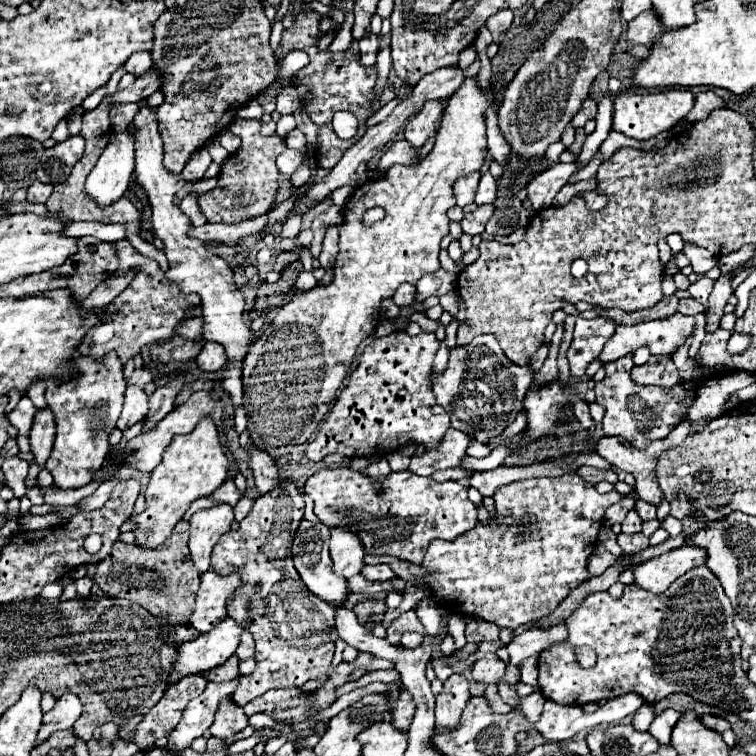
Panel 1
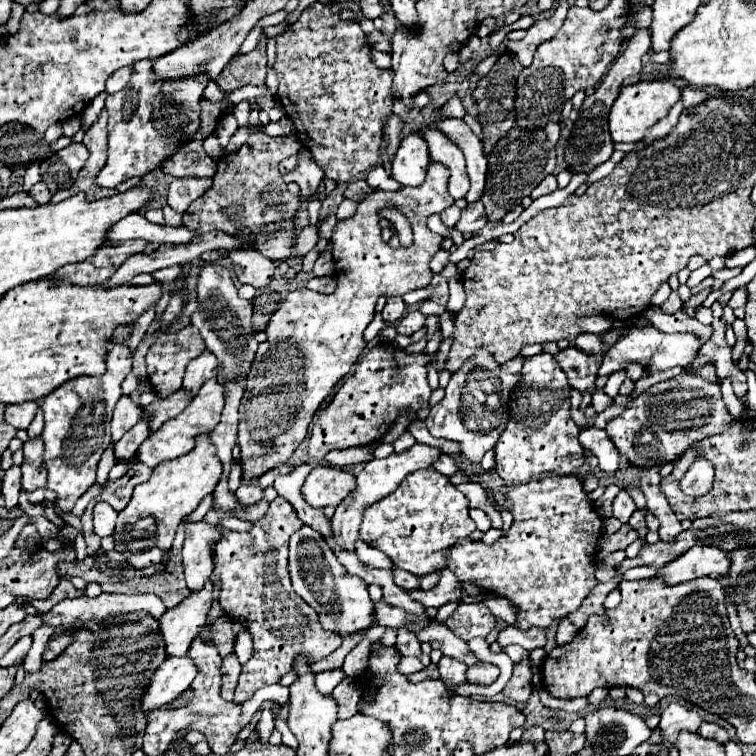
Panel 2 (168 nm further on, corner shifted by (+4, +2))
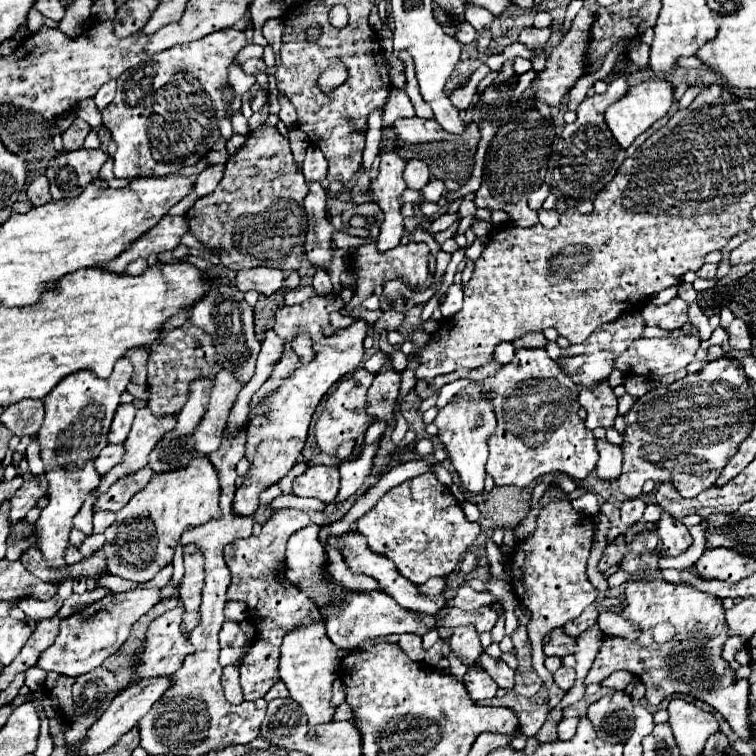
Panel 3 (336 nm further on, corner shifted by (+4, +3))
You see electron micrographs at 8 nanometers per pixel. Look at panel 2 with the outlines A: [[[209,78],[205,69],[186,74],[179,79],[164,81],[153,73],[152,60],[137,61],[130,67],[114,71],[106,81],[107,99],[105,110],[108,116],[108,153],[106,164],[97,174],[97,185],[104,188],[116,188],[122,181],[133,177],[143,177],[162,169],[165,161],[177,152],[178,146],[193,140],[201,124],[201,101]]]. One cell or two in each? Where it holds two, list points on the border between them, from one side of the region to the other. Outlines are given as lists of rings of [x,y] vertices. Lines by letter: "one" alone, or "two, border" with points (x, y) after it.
A: two, border (132, 66), (128, 82), (122, 88), (108, 94)

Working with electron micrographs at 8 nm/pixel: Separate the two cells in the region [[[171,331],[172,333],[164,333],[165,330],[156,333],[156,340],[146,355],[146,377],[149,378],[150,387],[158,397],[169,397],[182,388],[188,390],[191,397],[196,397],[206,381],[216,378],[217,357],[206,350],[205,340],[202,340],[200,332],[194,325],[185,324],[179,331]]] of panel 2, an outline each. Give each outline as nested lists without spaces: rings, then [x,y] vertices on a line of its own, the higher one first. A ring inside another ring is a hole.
[[[185,324],[179,331],[171,331],[172,333],[164,333],[165,330],[156,333],[156,340],[146,355],[146,377],[151,382],[150,387],[161,398],[169,397],[178,389],[182,389],[187,364],[206,351],[205,340],[202,340],[200,332],[194,325]]]
[[[209,350],[203,351],[199,357],[195,357],[187,364],[182,381],[183,390],[188,390],[191,397],[196,397],[206,381],[216,378],[217,366],[217,357]]]

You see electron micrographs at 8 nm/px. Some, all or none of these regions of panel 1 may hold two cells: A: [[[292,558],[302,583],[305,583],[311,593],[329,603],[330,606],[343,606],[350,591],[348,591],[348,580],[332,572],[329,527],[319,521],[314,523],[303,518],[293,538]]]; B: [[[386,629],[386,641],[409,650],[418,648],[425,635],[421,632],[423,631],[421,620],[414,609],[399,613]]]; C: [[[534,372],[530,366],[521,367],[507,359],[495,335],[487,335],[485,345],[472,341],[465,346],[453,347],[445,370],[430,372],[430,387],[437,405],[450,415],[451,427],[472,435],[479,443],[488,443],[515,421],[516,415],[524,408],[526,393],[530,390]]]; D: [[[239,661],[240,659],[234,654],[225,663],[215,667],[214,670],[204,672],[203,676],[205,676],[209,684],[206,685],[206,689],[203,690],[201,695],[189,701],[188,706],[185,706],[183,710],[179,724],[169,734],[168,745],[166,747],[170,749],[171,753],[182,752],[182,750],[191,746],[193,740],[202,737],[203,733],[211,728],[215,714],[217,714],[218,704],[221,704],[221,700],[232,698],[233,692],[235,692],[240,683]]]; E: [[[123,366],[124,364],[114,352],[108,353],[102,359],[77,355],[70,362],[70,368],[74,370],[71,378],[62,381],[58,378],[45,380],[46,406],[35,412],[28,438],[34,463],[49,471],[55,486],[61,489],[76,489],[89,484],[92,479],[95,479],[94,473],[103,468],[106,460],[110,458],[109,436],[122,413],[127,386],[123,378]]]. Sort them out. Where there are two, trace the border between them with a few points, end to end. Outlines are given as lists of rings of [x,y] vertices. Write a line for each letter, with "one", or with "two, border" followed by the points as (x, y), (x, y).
A: one
B: two, border (420, 631), (412, 630), (406, 632), (400, 638), (400, 645)
C: one
D: two, border (239, 676), (237, 675), (227, 681), (209, 683)
E: two, border (46, 406), (53, 413), (55, 433), (51, 450), (44, 462), (44, 467)

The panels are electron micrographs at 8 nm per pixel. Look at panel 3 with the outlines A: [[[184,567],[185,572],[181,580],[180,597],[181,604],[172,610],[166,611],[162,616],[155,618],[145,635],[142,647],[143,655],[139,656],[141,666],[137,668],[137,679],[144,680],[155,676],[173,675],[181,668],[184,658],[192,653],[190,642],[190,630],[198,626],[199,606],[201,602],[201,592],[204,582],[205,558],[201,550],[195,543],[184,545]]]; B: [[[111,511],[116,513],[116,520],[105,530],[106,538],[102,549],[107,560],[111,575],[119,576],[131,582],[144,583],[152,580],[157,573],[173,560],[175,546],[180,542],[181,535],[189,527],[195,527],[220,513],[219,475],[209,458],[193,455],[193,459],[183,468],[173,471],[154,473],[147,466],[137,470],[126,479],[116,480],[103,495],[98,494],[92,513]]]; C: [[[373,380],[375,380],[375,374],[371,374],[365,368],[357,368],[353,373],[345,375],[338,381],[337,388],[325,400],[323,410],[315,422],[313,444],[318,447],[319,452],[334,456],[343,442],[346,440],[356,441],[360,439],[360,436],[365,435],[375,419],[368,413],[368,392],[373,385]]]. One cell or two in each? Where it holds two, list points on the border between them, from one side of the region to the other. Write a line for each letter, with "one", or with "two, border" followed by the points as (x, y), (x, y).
A: two, border (181, 603), (184, 609), (183, 627), (189, 631)
B: two, border (153, 472), (144, 486), (115, 512)
C: one

